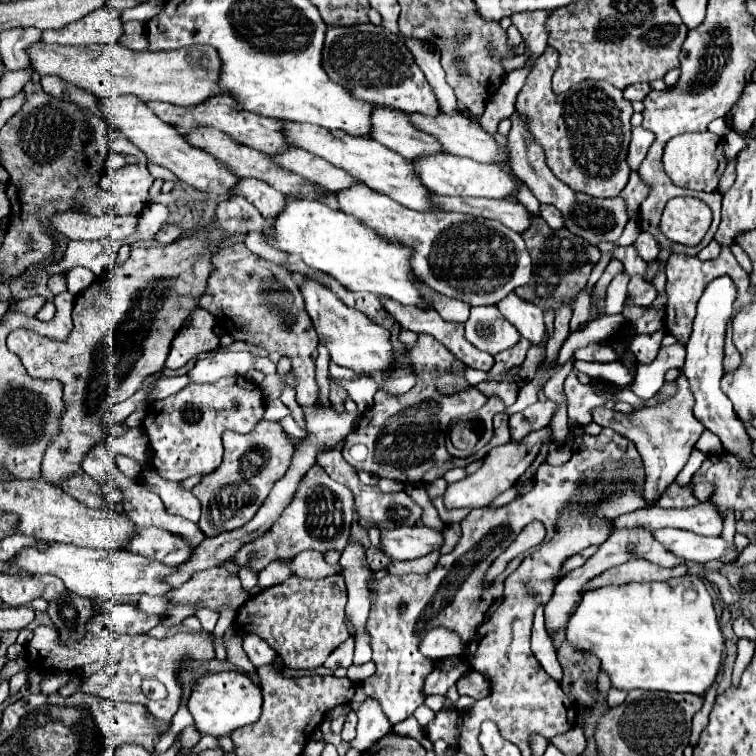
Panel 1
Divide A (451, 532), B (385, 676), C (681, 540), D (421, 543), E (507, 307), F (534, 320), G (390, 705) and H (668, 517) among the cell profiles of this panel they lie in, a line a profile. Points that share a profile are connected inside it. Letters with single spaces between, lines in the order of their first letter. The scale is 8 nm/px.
A
B G
C
D
E F
H

